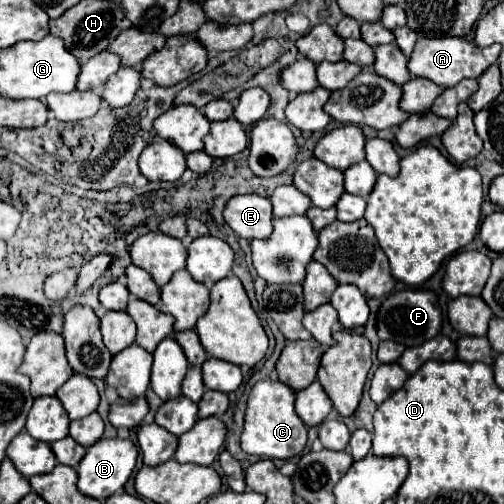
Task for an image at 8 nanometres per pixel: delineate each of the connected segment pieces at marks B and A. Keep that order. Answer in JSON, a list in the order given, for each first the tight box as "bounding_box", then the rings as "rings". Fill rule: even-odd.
[{"bounding_box":[77,439,137,501],"rings":[[[99,439],[93,447],[87,449],[87,455],[81,459],[77,467],[79,473],[77,489],[87,497],[105,501],[125,485],[125,481],[131,477],[135,469],[135,463],[137,463],[137,449],[129,439]]]},{"bounding_box":[407,37,501,89],"rings":[[[421,37],[415,43],[415,49],[409,57],[407,67],[413,77],[425,77],[435,85],[447,89],[457,85],[465,77],[479,77],[487,67],[491,67],[499,59],[499,51],[501,51],[501,45],[491,45],[481,49],[463,37],[439,37],[439,39]]]}]

